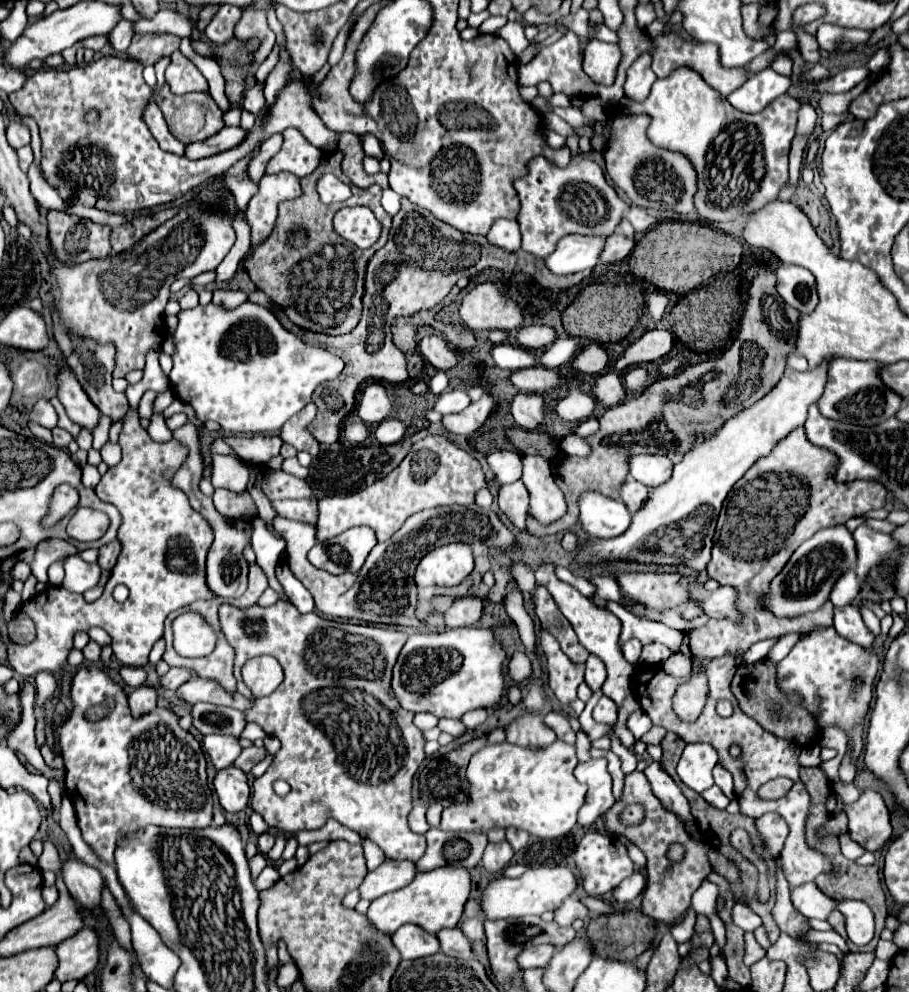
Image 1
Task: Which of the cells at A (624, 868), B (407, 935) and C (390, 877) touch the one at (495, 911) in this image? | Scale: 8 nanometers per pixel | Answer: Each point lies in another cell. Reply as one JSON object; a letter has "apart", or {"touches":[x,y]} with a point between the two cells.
{"A":{"touches":[576,875]},"B":"apart","C":"apart"}

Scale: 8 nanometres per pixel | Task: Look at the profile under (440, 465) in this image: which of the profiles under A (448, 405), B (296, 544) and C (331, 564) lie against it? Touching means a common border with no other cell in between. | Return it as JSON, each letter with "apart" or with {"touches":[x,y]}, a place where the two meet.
{"A":"apart","B":{"touches":[420,511]},"C":{"touches":[352,527]}}

